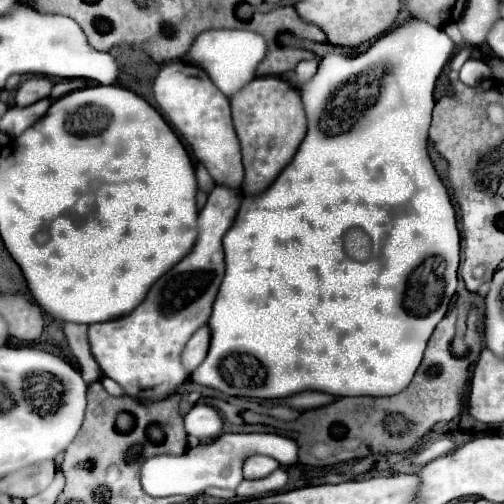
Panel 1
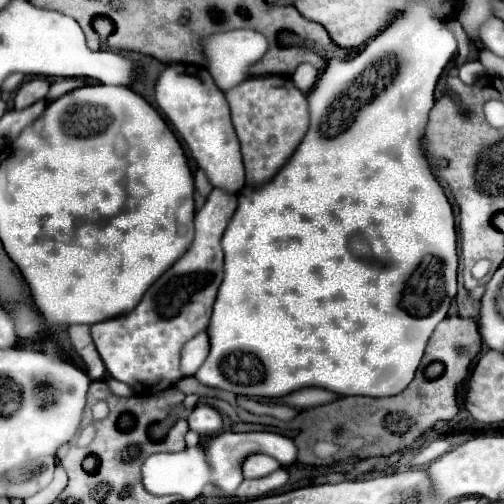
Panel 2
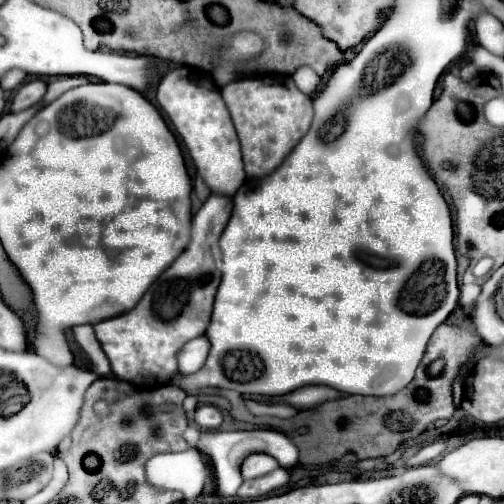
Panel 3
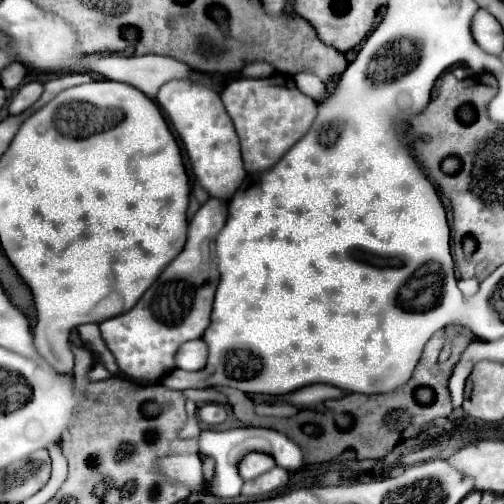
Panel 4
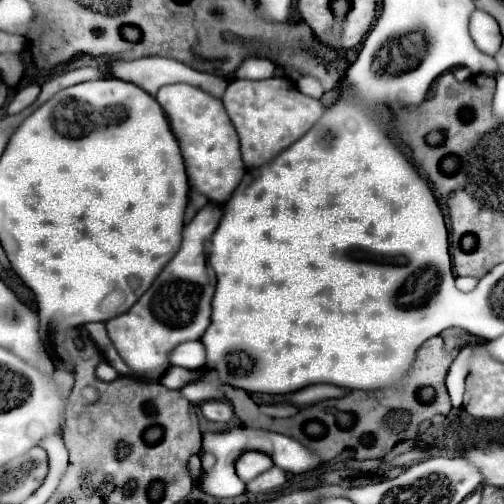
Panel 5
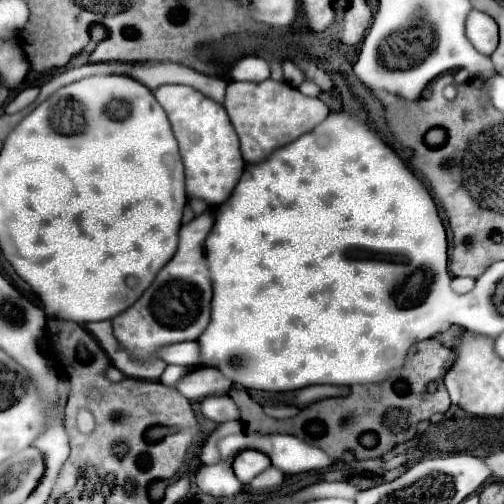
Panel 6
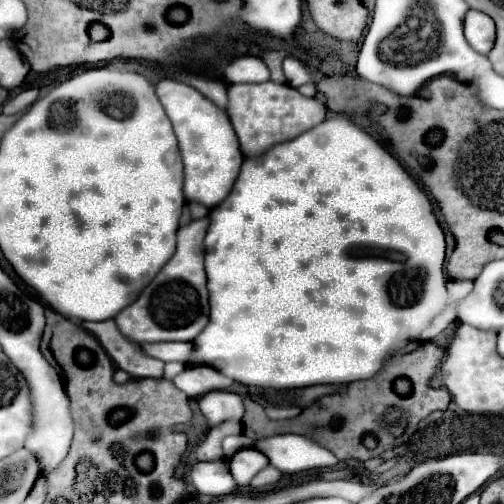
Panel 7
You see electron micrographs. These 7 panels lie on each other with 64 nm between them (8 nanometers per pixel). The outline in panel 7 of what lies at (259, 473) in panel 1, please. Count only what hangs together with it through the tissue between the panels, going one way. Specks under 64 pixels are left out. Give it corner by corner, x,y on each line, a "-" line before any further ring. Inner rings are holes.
244,448
244,450
238,450
232,458
230,458
230,472
236,480
238,486
248,486
250,480
262,470
268,466
268,458
254,450
254,448

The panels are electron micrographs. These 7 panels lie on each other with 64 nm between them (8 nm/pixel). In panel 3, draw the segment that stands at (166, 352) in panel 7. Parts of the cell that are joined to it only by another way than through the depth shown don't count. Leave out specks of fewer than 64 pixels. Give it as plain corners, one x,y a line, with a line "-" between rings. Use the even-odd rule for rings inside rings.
194,338
186,342
178,354
178,370
182,374
198,372
208,358
208,350
210,350
210,344
206,338

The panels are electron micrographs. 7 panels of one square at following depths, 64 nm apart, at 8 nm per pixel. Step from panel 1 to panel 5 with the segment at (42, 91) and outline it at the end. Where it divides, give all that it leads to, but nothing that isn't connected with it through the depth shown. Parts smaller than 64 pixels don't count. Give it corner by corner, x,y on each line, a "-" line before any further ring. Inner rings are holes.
30,84
30,86
18,90
16,96
12,98
12,102
8,104
6,112
8,112
8,114
18,114
18,112
22,112
24,108
28,108
28,106
38,98
38,94
40,94
40,86
38,86
38,84

